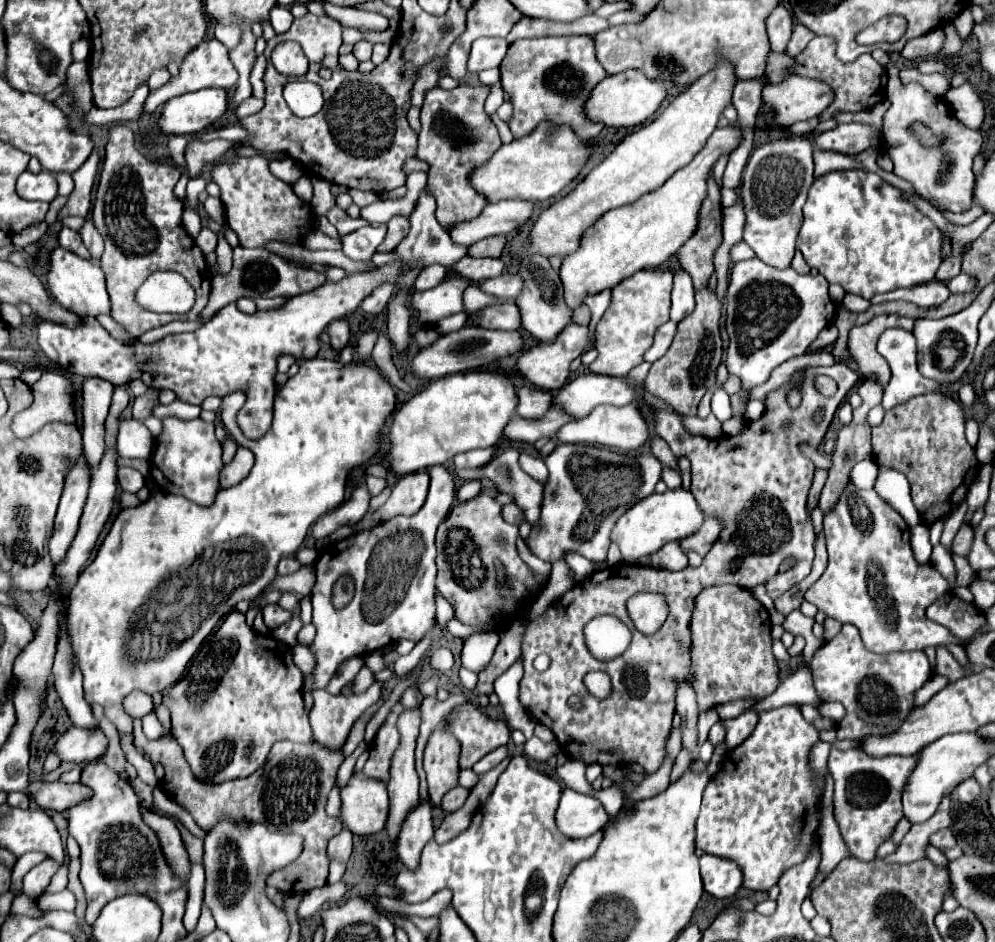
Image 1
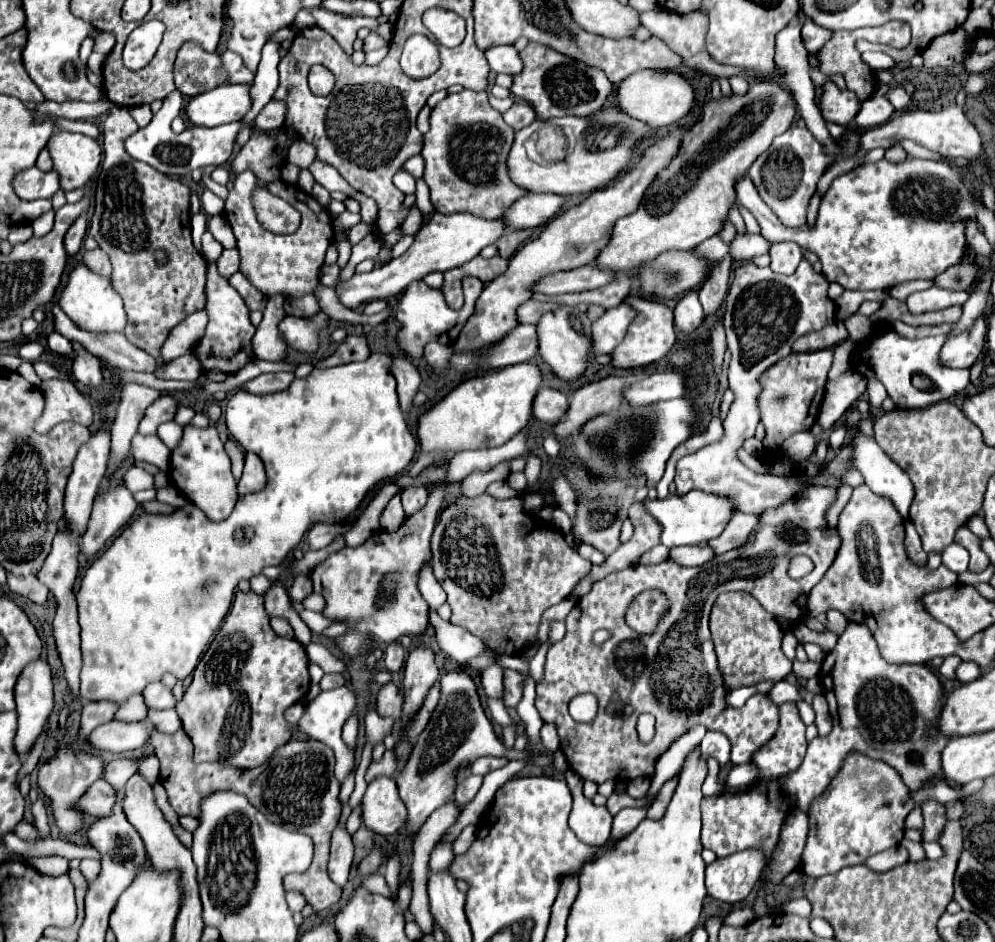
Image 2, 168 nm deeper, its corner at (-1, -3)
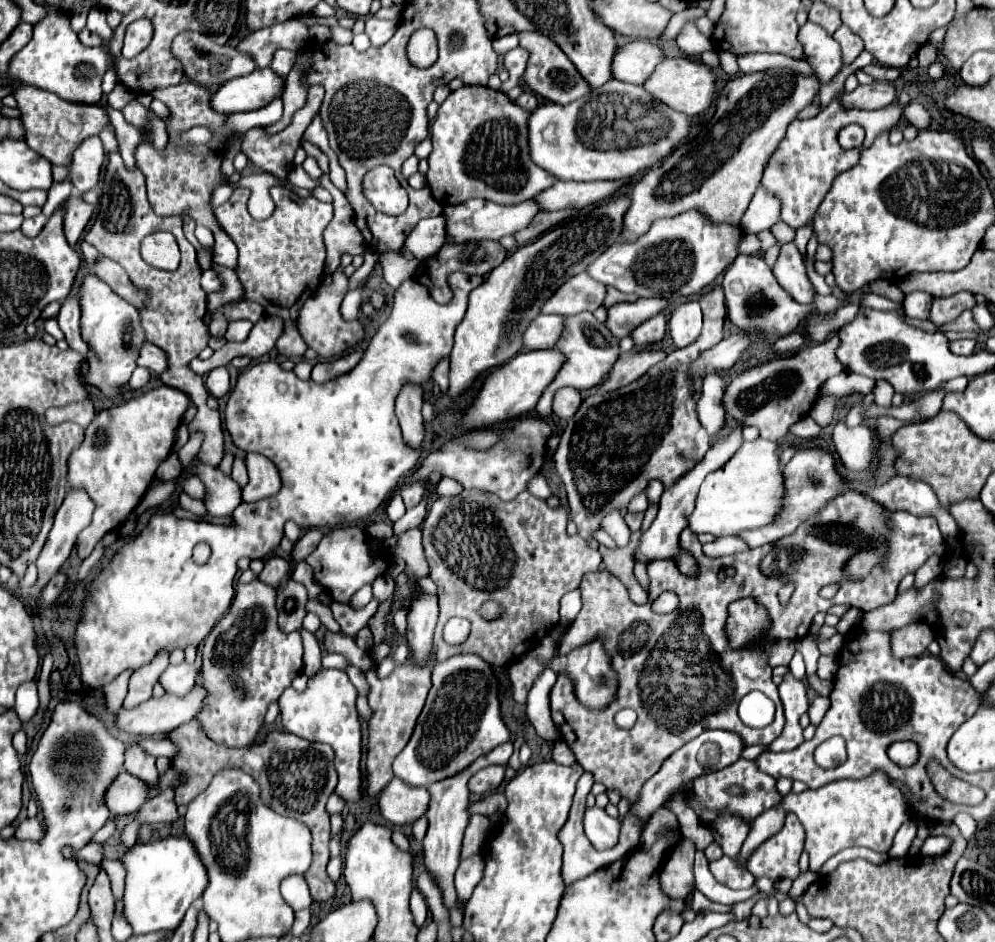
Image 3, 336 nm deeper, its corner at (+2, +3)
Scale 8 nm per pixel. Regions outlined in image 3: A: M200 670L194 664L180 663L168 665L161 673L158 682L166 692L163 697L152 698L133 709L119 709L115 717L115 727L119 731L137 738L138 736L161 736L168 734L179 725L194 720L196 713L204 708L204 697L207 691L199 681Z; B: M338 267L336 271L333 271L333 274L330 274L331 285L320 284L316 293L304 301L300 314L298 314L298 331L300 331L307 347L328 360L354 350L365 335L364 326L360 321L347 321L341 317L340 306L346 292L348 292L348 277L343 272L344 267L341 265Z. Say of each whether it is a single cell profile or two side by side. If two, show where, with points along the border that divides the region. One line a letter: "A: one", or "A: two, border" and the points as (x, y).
A: two, border (198, 680), (182, 696), (166, 692)
B: one

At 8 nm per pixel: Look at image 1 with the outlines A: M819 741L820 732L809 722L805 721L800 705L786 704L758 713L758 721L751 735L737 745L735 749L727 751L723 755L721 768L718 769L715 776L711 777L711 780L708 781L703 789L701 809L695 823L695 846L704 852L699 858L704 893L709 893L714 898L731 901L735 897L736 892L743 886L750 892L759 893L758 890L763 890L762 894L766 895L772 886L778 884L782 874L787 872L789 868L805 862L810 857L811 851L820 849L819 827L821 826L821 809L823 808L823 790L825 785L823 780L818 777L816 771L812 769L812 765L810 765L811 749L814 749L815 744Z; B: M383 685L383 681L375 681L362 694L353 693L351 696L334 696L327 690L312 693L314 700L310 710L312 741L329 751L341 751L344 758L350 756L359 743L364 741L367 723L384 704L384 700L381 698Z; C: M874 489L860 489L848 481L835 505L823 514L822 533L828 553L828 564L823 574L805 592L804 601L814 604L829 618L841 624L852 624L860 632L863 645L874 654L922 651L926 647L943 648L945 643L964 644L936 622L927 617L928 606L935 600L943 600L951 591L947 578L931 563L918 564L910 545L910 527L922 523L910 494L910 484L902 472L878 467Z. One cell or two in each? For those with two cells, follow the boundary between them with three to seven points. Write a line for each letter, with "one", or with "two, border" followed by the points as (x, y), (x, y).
A: two, border (704, 853), (711, 853), (732, 860), (742, 875), (742, 885)
B: two, border (380, 696), (354, 721), (349, 728), (341, 750)
C: two, border (873, 489), (902, 517), (909, 527)

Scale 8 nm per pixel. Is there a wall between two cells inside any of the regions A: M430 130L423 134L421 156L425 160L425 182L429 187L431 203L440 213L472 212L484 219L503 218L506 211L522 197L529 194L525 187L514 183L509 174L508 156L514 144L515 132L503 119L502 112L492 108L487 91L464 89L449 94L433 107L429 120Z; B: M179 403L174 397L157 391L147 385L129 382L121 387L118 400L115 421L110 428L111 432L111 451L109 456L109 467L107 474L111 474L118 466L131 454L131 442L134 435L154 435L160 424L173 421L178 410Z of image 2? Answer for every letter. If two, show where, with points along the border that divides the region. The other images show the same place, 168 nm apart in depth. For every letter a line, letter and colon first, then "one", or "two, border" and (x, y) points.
A: one
B: two, border (162, 393), (143, 412), (139, 420), (137, 433)

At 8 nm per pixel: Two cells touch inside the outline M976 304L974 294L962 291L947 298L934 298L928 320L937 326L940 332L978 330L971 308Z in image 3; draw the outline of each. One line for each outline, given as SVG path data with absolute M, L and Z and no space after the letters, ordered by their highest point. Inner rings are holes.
M962 291L947 298L934 298L928 320L936 326L954 321L961 312L970 310L976 304L974 294Z
M965 310L964 312L961 312L957 316L957 318L954 319L954 321L950 321L948 324L937 326L937 329L940 330L940 332L944 331L965 331L969 332L971 330L978 330L978 325L974 322L974 318L972 317L972 312L970 310Z

